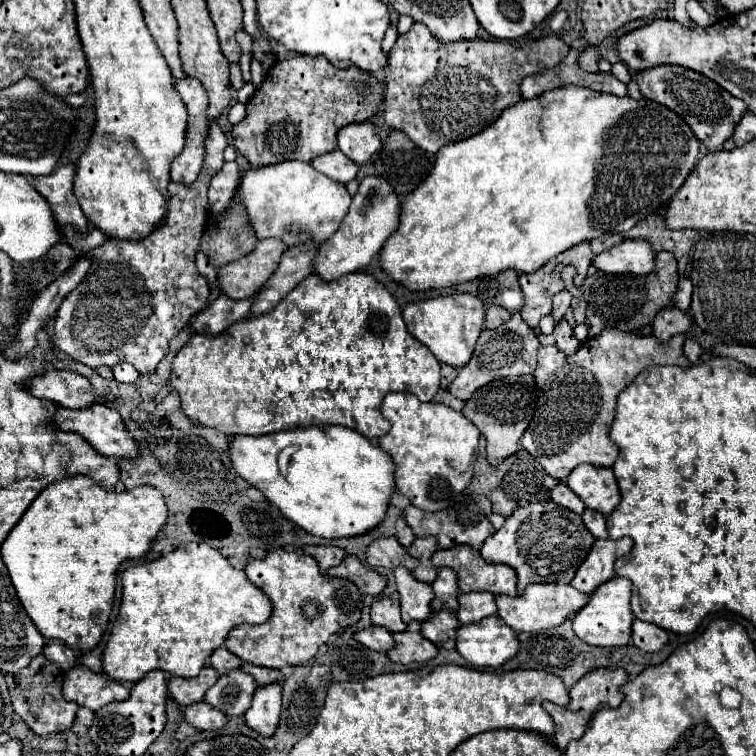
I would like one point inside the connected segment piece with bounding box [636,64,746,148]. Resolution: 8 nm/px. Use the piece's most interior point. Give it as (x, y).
(712, 113)

